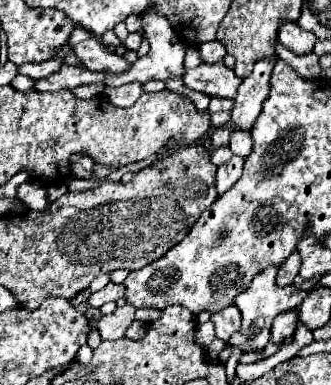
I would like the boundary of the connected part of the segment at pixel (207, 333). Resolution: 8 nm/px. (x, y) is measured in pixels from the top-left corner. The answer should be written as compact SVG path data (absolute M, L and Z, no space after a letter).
M211 321L197 325L197 329L195 329L195 343L197 345L201 345L203 349L207 349L213 339L215 339L215 329L213 329Z

